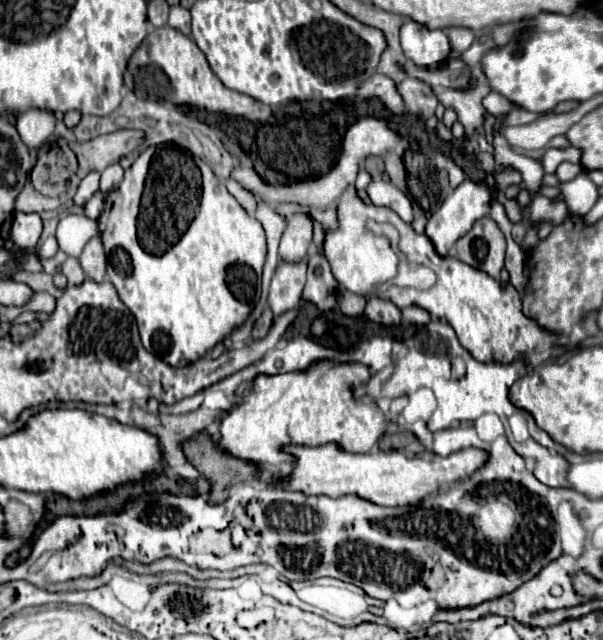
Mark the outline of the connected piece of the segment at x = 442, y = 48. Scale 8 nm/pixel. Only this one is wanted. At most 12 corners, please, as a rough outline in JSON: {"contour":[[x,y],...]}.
{"contour":[[404,20],[404,54],[430,70],[446,62],[450,44],[444,30]]}

